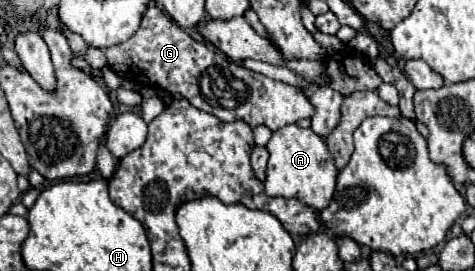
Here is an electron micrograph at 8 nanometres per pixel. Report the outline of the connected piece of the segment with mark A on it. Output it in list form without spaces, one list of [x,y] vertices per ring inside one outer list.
[[[289,124],[273,132],[267,150],[269,150],[269,162],[267,162],[265,194],[269,194],[271,198],[297,198],[317,212],[329,206],[335,192],[337,168],[333,162],[333,154],[329,152],[321,136],[313,134],[311,128],[299,128],[297,124]]]

